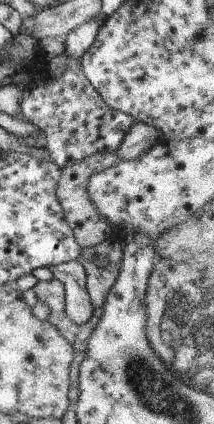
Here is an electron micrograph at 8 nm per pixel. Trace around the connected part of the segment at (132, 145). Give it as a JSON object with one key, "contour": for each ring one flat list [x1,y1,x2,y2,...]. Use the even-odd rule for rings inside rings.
{"contour":[[135,121,135,124,123,136,123,140,116,150,117,158,119,161,135,160,143,152,147,152,153,146,153,142,157,142,157,138,159,138,159,132,155,128]]}

